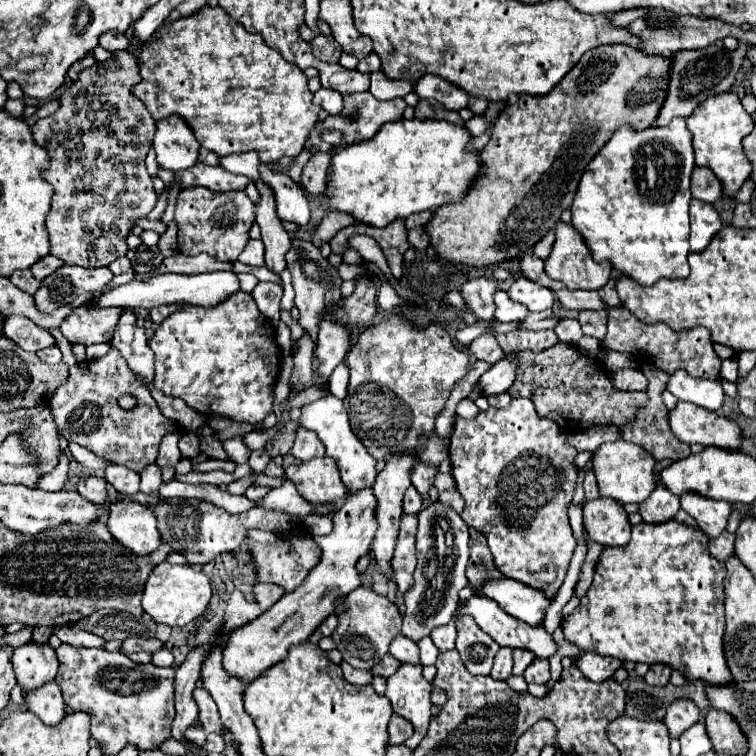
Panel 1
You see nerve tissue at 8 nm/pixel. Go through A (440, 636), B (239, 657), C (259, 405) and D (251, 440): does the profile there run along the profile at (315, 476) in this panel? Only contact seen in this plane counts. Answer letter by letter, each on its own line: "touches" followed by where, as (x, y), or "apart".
A: apart
B: touches (344, 498)
C: apart
D: apart

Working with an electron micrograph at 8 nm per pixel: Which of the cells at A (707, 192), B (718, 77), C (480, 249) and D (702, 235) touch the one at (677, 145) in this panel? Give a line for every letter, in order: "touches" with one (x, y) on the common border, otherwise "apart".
A: touches (690, 182)
B: touches (669, 123)
C: touches (599, 149)
D: touches (689, 225)

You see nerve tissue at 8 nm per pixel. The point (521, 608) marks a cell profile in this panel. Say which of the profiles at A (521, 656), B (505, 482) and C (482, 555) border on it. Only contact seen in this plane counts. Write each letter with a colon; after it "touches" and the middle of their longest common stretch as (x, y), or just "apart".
A: apart
B: touches (531, 586)
C: touches (491, 581)

